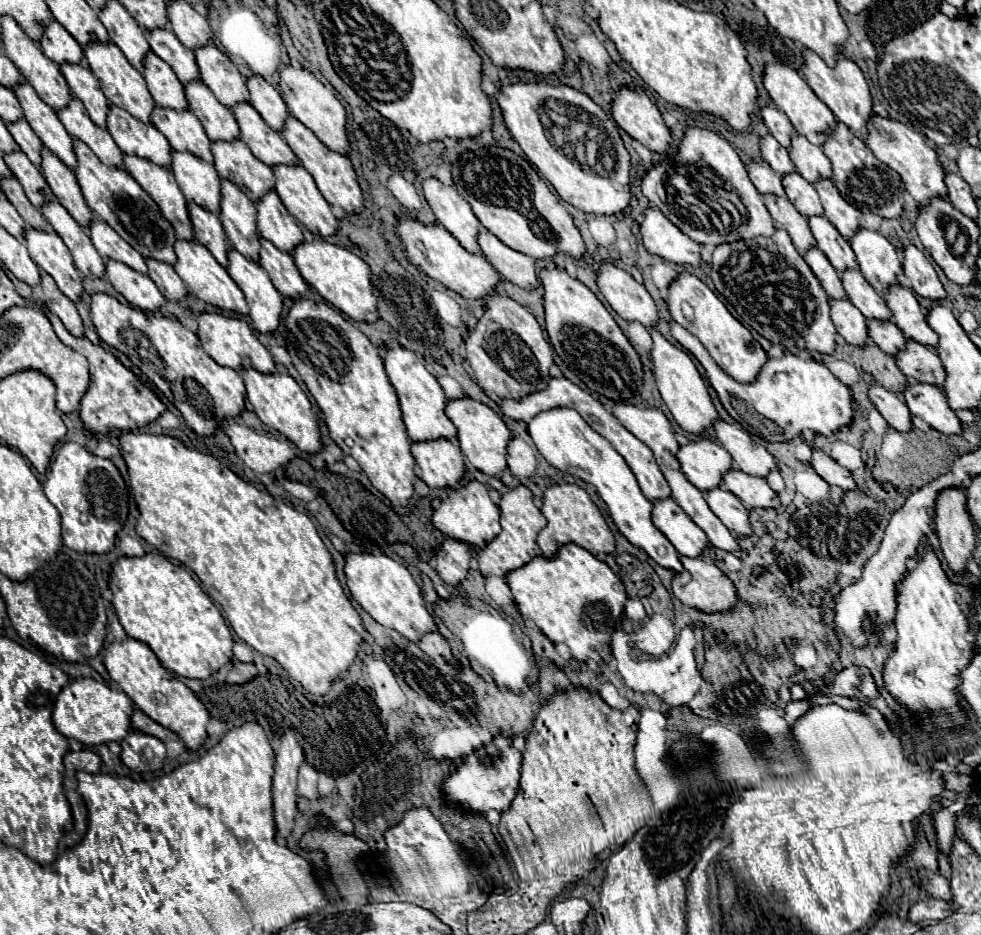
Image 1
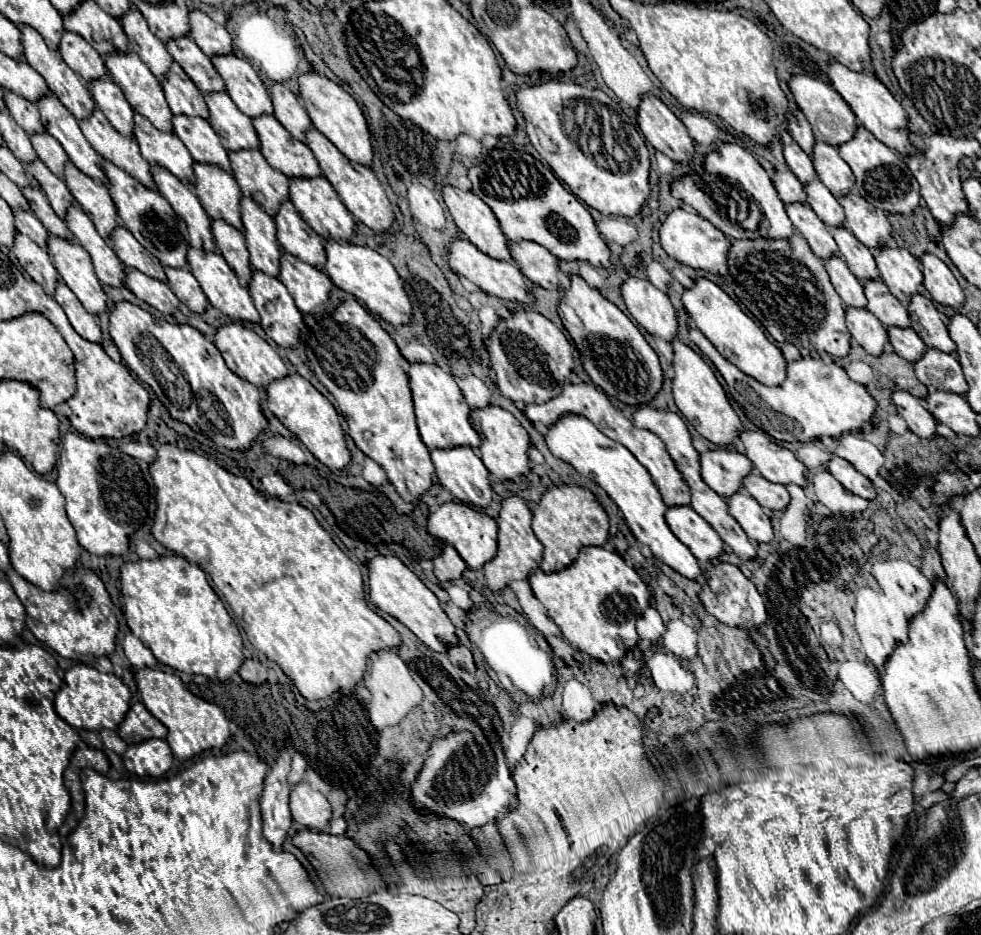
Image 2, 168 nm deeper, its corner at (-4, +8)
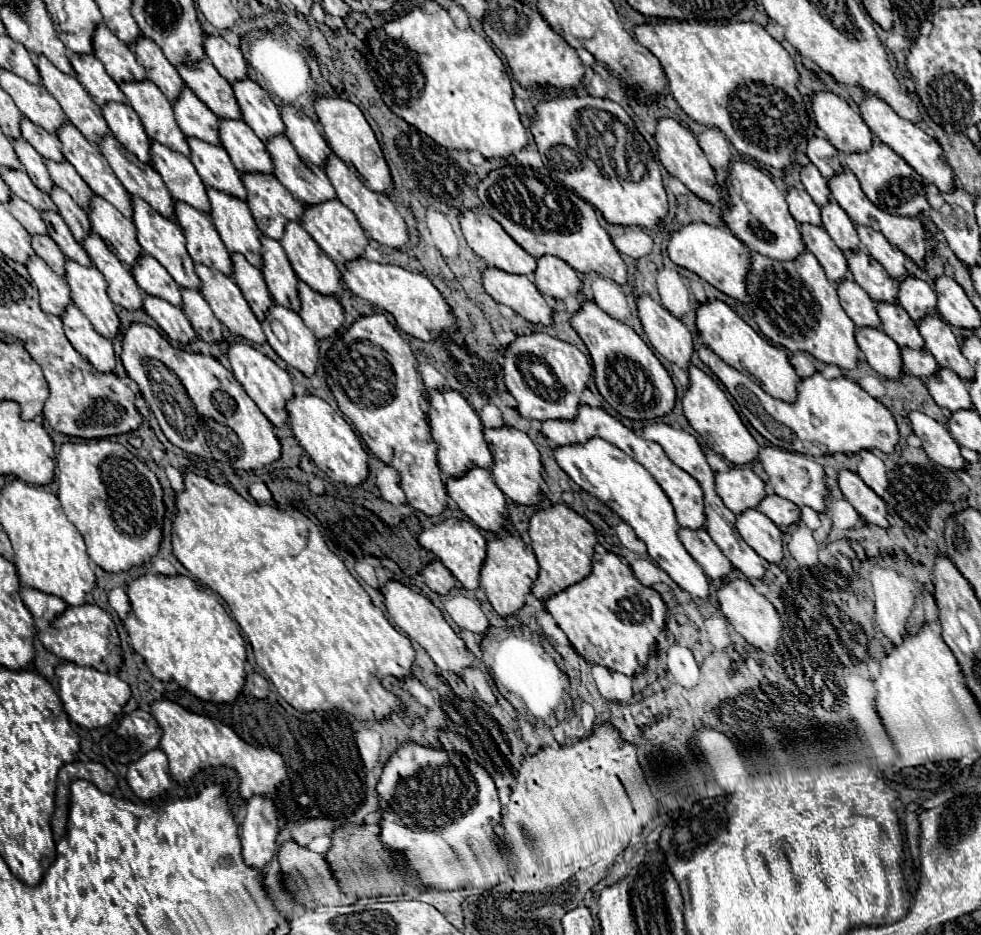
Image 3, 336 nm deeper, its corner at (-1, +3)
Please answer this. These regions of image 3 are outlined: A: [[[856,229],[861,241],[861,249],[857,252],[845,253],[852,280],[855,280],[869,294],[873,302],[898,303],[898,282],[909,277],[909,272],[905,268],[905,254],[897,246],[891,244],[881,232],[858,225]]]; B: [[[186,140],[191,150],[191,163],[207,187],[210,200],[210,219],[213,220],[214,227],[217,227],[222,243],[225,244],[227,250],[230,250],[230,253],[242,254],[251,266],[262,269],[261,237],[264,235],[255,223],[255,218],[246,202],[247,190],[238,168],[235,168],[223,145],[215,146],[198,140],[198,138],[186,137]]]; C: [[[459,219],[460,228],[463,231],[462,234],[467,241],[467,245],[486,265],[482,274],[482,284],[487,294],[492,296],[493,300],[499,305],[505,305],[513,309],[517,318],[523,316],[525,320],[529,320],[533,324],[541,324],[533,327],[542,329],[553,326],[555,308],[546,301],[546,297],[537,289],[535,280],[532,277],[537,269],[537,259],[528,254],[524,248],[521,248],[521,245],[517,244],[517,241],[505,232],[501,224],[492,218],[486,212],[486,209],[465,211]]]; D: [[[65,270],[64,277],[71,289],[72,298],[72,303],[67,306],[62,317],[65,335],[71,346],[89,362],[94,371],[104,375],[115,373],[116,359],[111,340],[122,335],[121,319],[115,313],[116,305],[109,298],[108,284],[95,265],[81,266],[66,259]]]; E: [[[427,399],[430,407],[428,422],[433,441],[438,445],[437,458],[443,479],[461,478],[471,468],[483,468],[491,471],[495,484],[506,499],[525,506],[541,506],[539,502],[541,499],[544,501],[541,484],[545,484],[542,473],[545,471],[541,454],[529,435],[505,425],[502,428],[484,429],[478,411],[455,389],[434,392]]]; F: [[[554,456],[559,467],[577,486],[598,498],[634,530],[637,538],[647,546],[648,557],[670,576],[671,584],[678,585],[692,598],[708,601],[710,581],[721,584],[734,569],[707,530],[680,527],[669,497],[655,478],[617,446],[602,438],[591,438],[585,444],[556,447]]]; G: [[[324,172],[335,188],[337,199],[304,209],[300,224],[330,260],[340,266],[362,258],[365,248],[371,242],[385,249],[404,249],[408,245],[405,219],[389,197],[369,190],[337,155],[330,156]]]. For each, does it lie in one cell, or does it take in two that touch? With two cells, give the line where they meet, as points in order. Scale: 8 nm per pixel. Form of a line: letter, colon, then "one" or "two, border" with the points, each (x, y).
A: two, border (861, 249), (864, 249), (897, 283)
B: two, border (207, 187), (213, 187), (245, 201)
C: two, border (486, 267), (498, 267), (510, 273), (524, 274), (531, 277)
D: two, border (72, 303), (92, 327), (110, 341)
E: two, border (484, 429), (483, 436), (493, 460), (491, 469)
F: two, border (680, 527), (677, 535), (682, 546), (710, 580)
G: two, border (337, 199), (354, 215), (371, 241)

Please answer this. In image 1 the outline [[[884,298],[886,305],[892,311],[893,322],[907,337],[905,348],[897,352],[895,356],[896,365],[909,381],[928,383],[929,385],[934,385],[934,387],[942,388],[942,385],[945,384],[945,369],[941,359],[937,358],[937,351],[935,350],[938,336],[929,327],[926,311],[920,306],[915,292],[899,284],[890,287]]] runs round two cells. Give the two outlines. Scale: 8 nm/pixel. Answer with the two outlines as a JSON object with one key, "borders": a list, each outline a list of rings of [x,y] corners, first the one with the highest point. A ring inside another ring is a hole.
{"borders":[[[[900,284],[894,285],[888,289],[884,298],[886,305],[892,311],[893,322],[907,339],[929,348],[936,348],[937,333],[929,327],[926,311],[920,306],[913,290]]],[[[907,339],[905,348],[897,352],[895,360],[909,381],[928,383],[939,388],[945,384],[944,364],[937,358],[937,351],[933,348]]]]}

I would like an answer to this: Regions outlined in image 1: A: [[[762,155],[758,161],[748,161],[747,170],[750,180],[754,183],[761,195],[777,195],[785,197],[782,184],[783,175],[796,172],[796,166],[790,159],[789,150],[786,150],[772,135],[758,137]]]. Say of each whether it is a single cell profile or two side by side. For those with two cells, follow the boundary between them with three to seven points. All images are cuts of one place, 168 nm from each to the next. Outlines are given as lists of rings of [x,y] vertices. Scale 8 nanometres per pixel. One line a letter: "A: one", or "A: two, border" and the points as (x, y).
A: two, border (759, 158), (762, 158), (782, 175)

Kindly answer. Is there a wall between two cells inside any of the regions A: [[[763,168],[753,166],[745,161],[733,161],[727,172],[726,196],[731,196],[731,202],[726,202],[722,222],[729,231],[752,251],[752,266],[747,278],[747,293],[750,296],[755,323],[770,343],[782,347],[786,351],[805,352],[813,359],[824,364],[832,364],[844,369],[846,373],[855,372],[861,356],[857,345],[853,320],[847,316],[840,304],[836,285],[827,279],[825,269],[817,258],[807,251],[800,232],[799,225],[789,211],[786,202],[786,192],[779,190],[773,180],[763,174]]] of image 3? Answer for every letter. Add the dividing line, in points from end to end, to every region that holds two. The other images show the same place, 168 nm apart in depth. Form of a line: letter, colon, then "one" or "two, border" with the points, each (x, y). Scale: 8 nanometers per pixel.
A: two, border (806, 251), (803, 251), (794, 259), (787, 260), (775, 259), (761, 253), (752, 253)

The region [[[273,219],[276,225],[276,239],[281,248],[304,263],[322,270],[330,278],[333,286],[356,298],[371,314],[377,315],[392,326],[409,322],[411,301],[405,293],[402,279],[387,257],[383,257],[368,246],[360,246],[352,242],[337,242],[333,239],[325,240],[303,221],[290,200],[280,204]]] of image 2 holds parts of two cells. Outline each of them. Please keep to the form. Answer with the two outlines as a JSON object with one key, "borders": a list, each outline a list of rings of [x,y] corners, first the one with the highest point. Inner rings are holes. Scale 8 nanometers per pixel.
{"borders":[[[[285,200],[281,203],[273,219],[279,246],[304,263],[309,263],[320,270],[323,269],[325,239],[303,221],[292,201]]],[[[324,240],[325,265],[323,273],[330,278],[333,286],[356,298],[371,314],[384,319],[392,326],[400,326],[409,322],[411,317],[411,301],[405,293],[402,279],[397,275],[390,260],[368,246]]]]}

